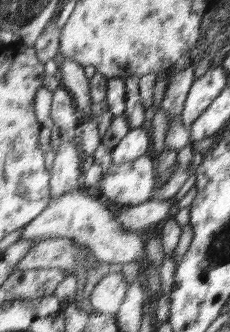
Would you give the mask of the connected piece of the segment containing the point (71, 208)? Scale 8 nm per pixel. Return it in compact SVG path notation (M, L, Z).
M71 191L61 194L57 200L53 200L40 216L37 216L32 223L22 228L20 239L31 239L31 242L41 242L49 237L67 237L83 244L97 262L107 262L113 266L125 265L139 261L141 263L140 278L149 296L150 307L155 309L157 301L161 298L160 273L144 264L146 252L141 234L129 234L121 228L121 224L115 220L115 214L108 209L108 205L98 202L93 193L85 191Z

